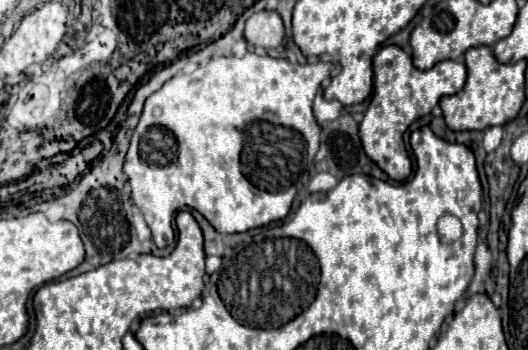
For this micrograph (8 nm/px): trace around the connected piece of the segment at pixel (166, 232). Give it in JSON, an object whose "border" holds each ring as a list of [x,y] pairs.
{"border":[[[248,52],[242,58],[236,58],[236,56],[212,58],[206,66],[200,66],[196,72],[192,72],[192,74],[178,74],[172,80],[168,80],[164,84],[164,88],[154,92],[144,104],[142,118],[140,118],[140,122],[138,122],[134,134],[132,134],[130,148],[128,148],[126,162],[124,162],[124,174],[128,176],[128,182],[132,186],[132,200],[138,206],[138,210],[142,212],[146,224],[150,226],[154,244],[158,248],[166,248],[166,246],[170,246],[175,241],[172,218],[176,216],[176,212],[180,212],[184,208],[198,210],[218,232],[224,232],[224,234],[246,232],[250,228],[266,226],[270,222],[276,222],[276,220],[282,220],[284,216],[288,216],[292,200],[294,200],[294,196],[298,192],[296,182],[298,182],[300,174],[306,170],[308,162],[313,164],[314,156],[316,156],[318,146],[320,146],[320,126],[318,126],[318,122],[314,118],[312,102],[314,102],[314,96],[316,96],[322,80],[328,78],[332,70],[334,70],[334,64],[330,64],[330,62],[290,64],[288,60],[270,58],[270,56],[256,56],[256,54]]]}

